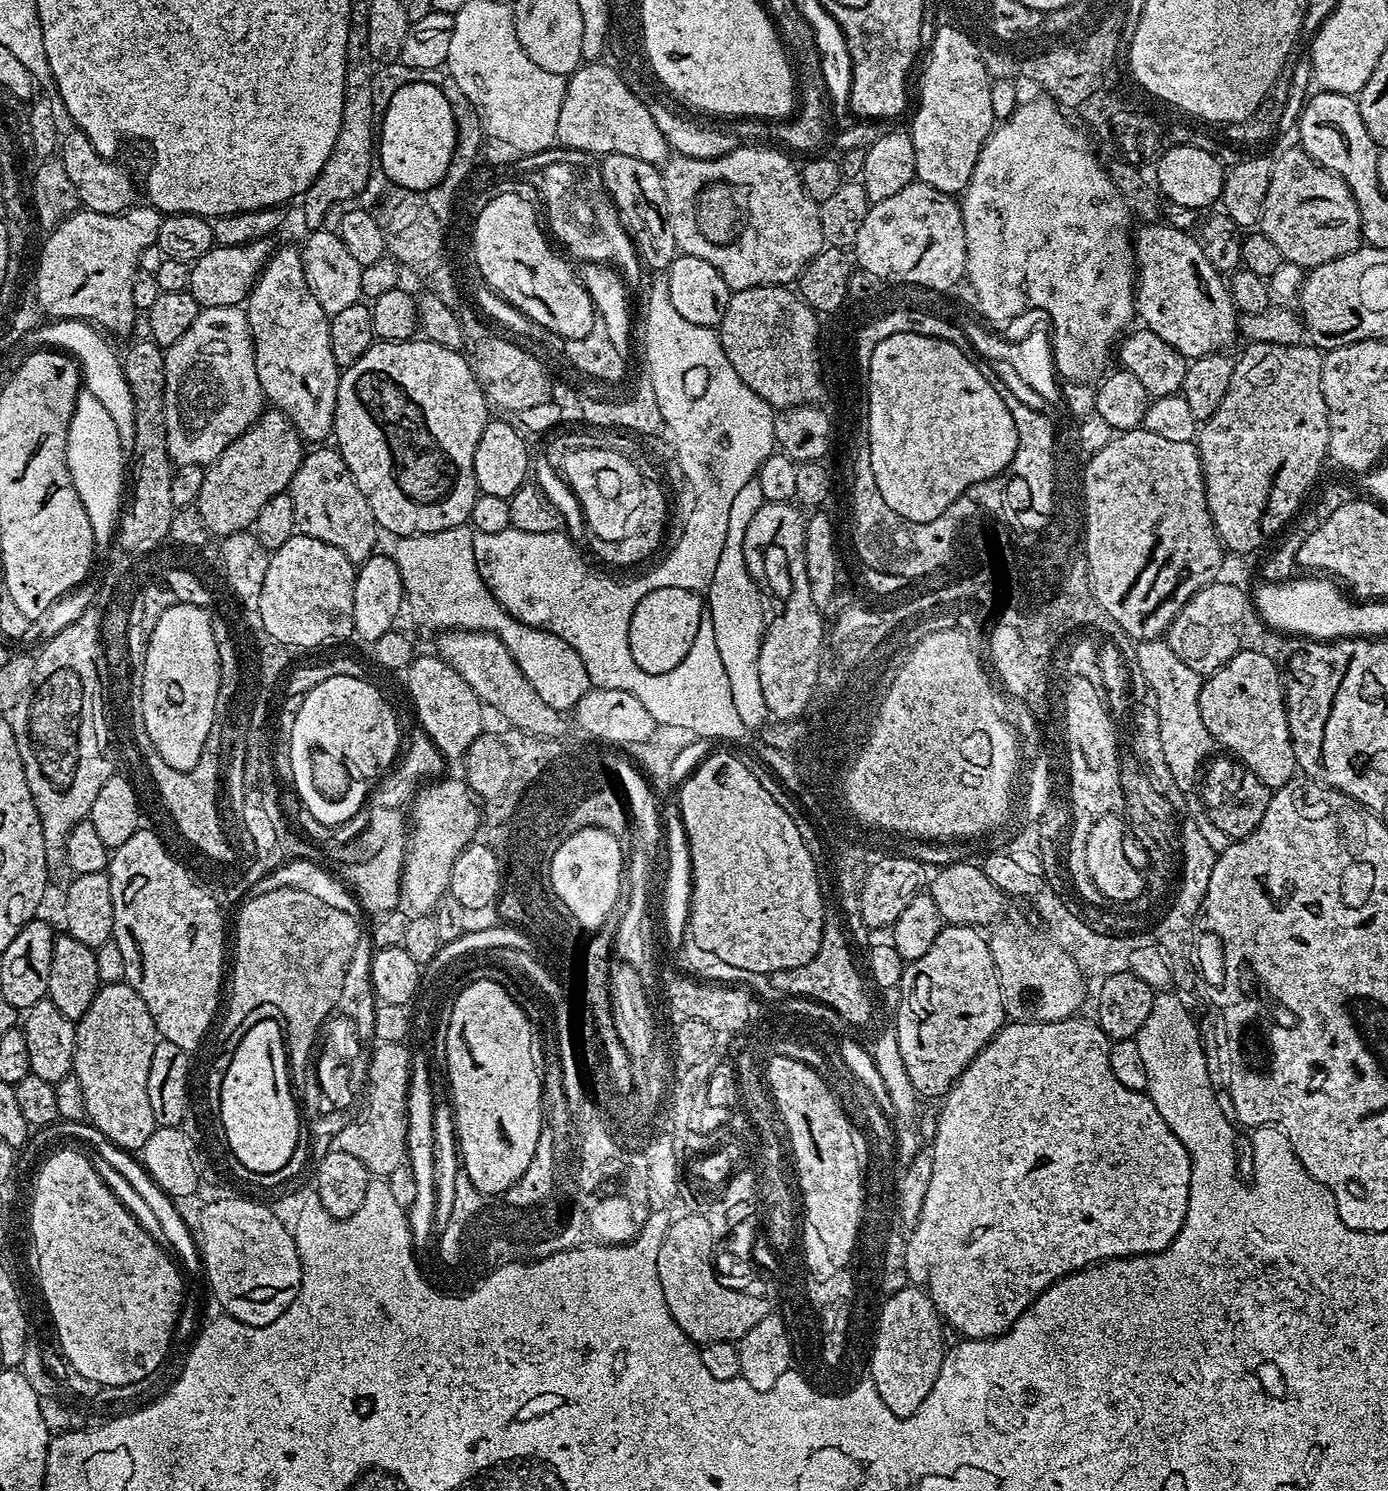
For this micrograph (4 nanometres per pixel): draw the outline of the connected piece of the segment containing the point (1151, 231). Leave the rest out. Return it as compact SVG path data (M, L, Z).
M1148 222L1140 229L1137 227L1134 232L1134 251L1136 254L1136 316L1141 320L1143 327L1148 328L1154 334L1158 334L1158 338L1162 338L1162 342L1166 342L1170 346L1174 346L1174 350L1178 350L1180 355L1185 358L1195 358L1198 356L1210 356L1213 354L1223 353L1228 350L1232 344L1232 339L1237 339L1237 317L1238 309L1232 303L1232 295L1228 293L1228 285L1225 277L1214 266L1210 266L1210 258L1206 258L1206 254L1202 250L1199 239L1191 231L1182 229L1174 229L1165 222Z

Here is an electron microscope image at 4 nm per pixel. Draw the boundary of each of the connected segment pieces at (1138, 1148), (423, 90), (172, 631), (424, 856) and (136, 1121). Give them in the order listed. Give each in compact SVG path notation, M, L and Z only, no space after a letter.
M1079 1015L1068 1016L1058 1022L1046 1022L1037 1024L1035 1022L1008 1022L996 1033L993 1040L980 1051L974 1059L966 1066L964 1073L956 1079L952 1089L943 1097L944 1105L940 1108L940 1113L936 1116L936 1133L930 1139L933 1150L933 1170L930 1175L930 1184L926 1189L926 1196L922 1201L921 1214L916 1220L911 1232L916 1236L916 1245L925 1248L928 1252L928 1260L932 1260L932 1284L926 1289L932 1298L932 1303L936 1305L936 1311L940 1313L945 1325L953 1324L961 1333L961 1337L969 1340L990 1340L993 1336L1000 1336L1011 1328L1012 1323L1025 1312L1033 1302L1048 1289L1053 1282L1060 1280L1063 1276L1069 1276L1071 1272L1076 1272L1079 1268L1087 1268L1089 1264L1099 1264L1105 1260L1115 1260L1126 1256L1148 1256L1151 1252L1161 1252L1174 1242L1178 1230L1182 1230L1184 1219L1186 1218L1186 1206L1188 1205L1188 1195L1190 1194L1190 1154L1182 1142L1166 1126L1162 1114L1158 1114L1158 1106L1149 1098L1147 1091L1135 1092L1126 1090L1118 1078L1114 1078L1114 1070L1110 1070L1110 1041L1105 1032L1100 1029L1100 1025L1095 1019L1080 1020Z
M424 78L402 85L390 99L384 120L378 124L378 167L396 186L408 191L426 192L441 183L447 173L456 150L457 129L458 122L452 113L452 104L438 85L427 84Z
M177 602L158 618L146 650L145 670L141 678L141 708L146 731L154 747L167 765L174 770L188 771L202 758L202 750L210 726L217 723L218 709L215 699L220 686L220 660L218 646L212 633L209 609L185 602Z
M437 779L429 788L419 789L415 797L416 810L410 814L410 843L405 859L402 896L409 900L420 914L428 914L450 888L450 870L464 849L473 843L476 827L480 824L482 808L474 799L474 793L463 779Z
M126 982L103 985L96 993L94 1002L90 1002L90 1010L86 1010L86 1014L76 1024L76 1049L72 1070L78 1082L82 1082L82 1091L86 1097L86 1117L109 1142L119 1148L143 1149L150 1134L154 1134L158 1127L154 1110L150 1110L148 1093L150 1058L154 1058L157 1039L156 1023L146 1002Z

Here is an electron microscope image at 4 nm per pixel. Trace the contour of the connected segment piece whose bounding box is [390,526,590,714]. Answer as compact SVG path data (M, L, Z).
M468 526L442 530L421 536L402 536L395 541L396 549L390 552L402 574L407 607L412 607L416 620L435 630L464 628L468 632L490 632L497 636L518 662L525 678L546 702L546 706L561 714L575 709L577 702L590 687L586 666L561 636L544 628L531 628L515 620L494 598L478 574L474 562L473 529Z

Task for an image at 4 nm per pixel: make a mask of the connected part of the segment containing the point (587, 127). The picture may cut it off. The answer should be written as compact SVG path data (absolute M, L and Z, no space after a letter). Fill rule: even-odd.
M584 62L581 63L580 67L572 73L571 76L567 77L564 86L564 97L562 98L562 106L558 110L558 122L556 123L556 144L559 147L564 148L577 148L575 151L580 154L593 154L597 152L597 157L603 158L610 154L630 154L630 158L642 158L642 162L650 162L657 166L663 165L665 161L669 159L670 149L666 138L662 134L662 130L658 130L658 122L654 122L654 118L650 114L648 104L645 101L640 100L639 97L631 92L630 87L626 84L621 73L617 71L611 63L602 64L603 62Z

